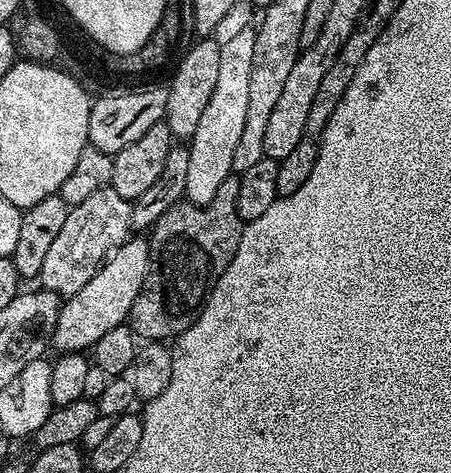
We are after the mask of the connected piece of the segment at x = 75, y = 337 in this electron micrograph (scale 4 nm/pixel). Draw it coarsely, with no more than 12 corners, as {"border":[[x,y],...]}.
{"border":[[122,242],[60,305],[51,346],[87,352],[131,317],[151,244]]}

